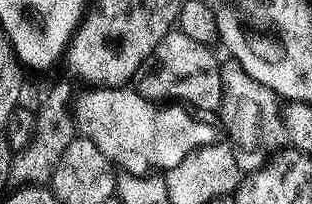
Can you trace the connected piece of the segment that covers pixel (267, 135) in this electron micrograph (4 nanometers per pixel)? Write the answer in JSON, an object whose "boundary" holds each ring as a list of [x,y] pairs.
{"boundary":[[[230,58],[222,61],[221,82],[223,105],[218,110],[218,119],[223,119],[223,128],[228,136],[226,139],[233,150],[233,158],[237,158],[240,173],[255,172],[282,149],[287,140],[280,97],[269,90],[269,86],[261,86],[257,78],[250,76],[236,60]]]}

